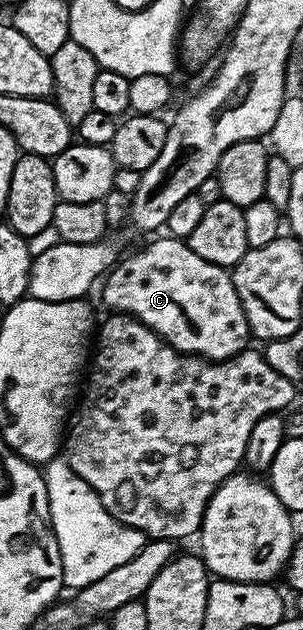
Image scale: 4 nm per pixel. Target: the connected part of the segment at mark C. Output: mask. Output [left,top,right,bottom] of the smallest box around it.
[103,236,250,361]

